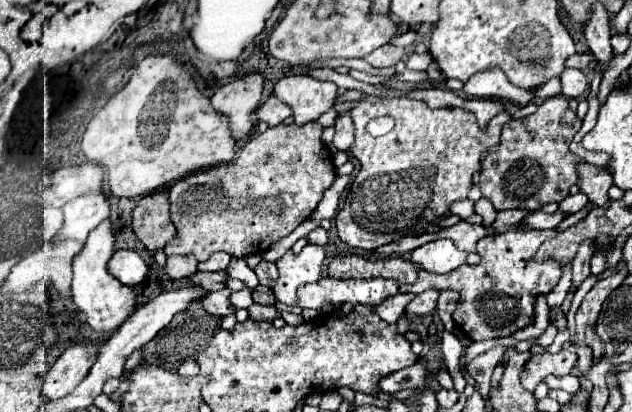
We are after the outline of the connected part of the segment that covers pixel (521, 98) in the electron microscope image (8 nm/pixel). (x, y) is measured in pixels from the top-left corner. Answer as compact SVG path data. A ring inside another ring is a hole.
M488 70L488 74L476 74L464 84L464 92L476 98L500 98L526 106L532 100L534 90L520 90L512 86L502 70Z

